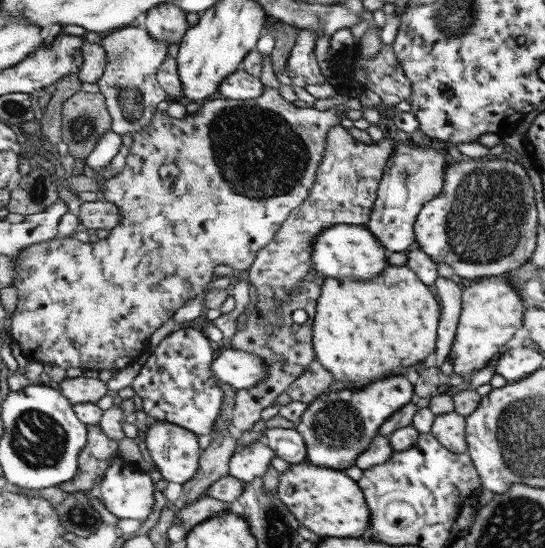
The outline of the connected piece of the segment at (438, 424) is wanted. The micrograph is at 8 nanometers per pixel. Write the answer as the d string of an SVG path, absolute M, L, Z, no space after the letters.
M456 412L445 413L434 419L431 432L449 448L453 453L465 453L468 451L466 440L466 418Z

